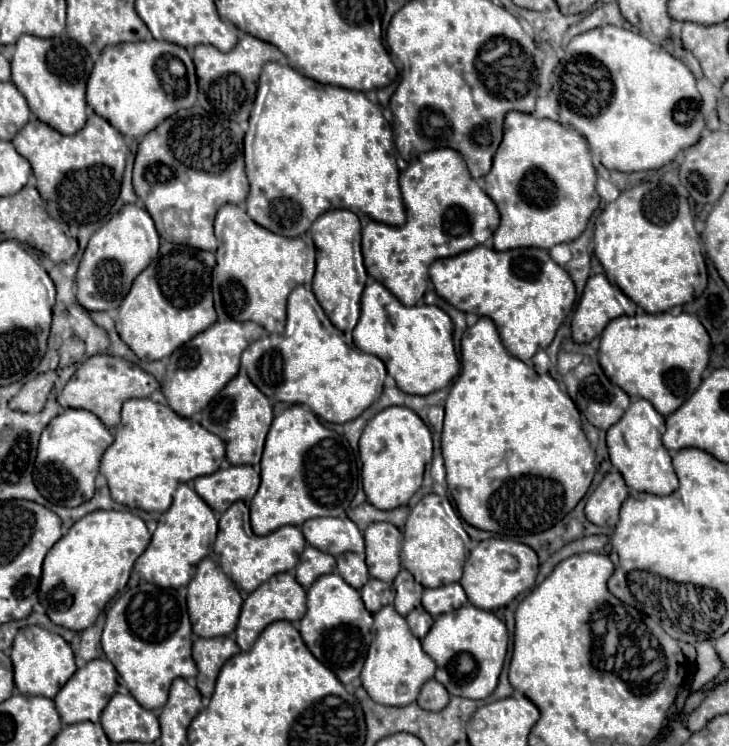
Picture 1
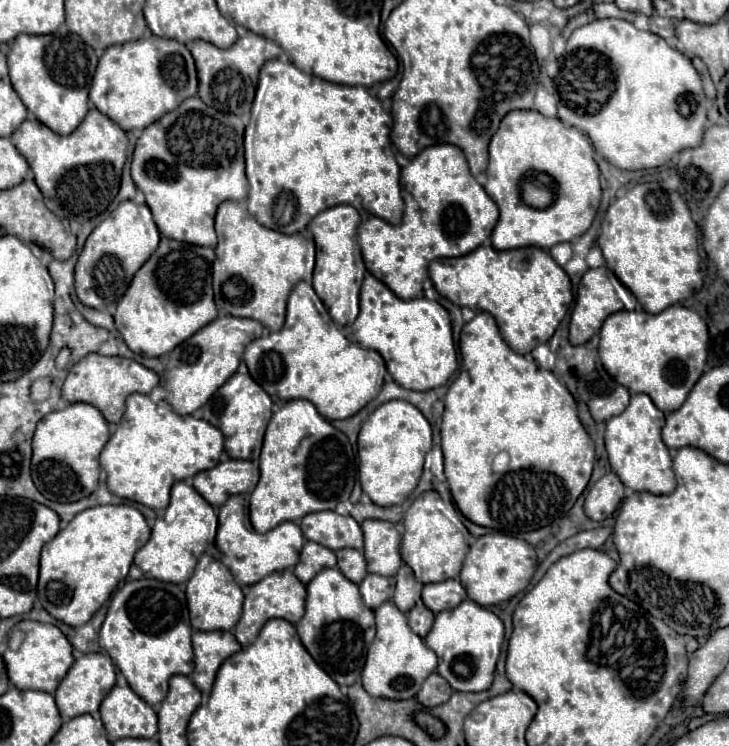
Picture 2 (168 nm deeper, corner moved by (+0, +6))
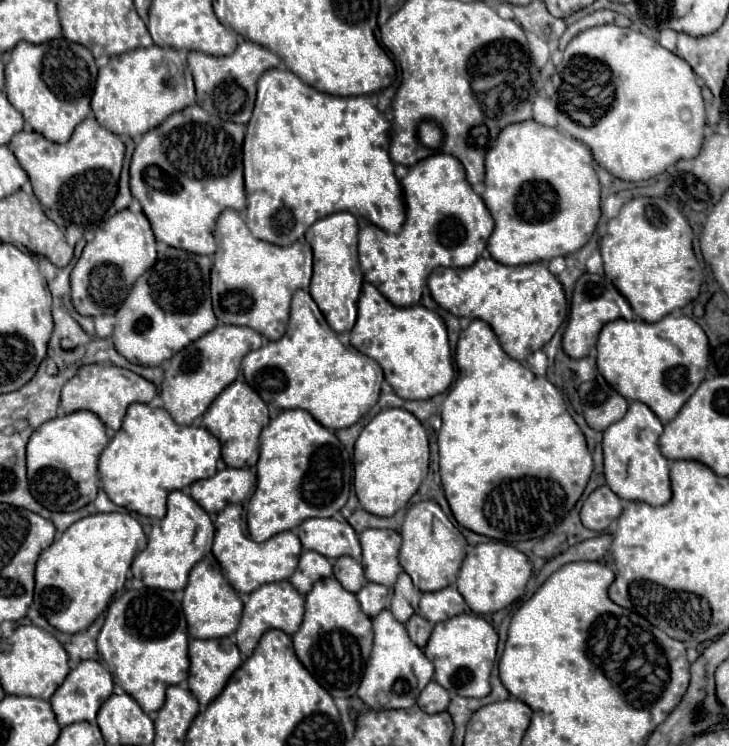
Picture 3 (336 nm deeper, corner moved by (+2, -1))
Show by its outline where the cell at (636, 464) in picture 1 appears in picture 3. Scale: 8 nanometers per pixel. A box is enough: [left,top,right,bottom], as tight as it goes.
[604,403,670,505]

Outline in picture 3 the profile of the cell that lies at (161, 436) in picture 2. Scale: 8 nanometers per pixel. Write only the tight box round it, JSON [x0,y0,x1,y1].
[98,403,220,519]

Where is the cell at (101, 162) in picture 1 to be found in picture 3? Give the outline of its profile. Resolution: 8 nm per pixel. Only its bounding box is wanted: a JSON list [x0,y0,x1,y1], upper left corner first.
[8,117,124,227]

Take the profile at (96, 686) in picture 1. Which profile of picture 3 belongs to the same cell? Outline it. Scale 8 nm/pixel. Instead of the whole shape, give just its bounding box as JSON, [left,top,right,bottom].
[50,661,112,728]

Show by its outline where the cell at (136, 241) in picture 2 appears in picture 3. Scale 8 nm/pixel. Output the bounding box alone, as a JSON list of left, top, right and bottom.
[72,209,156,317]

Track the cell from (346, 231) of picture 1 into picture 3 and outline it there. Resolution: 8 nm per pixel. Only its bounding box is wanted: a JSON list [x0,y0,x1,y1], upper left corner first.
[306,213,364,331]

